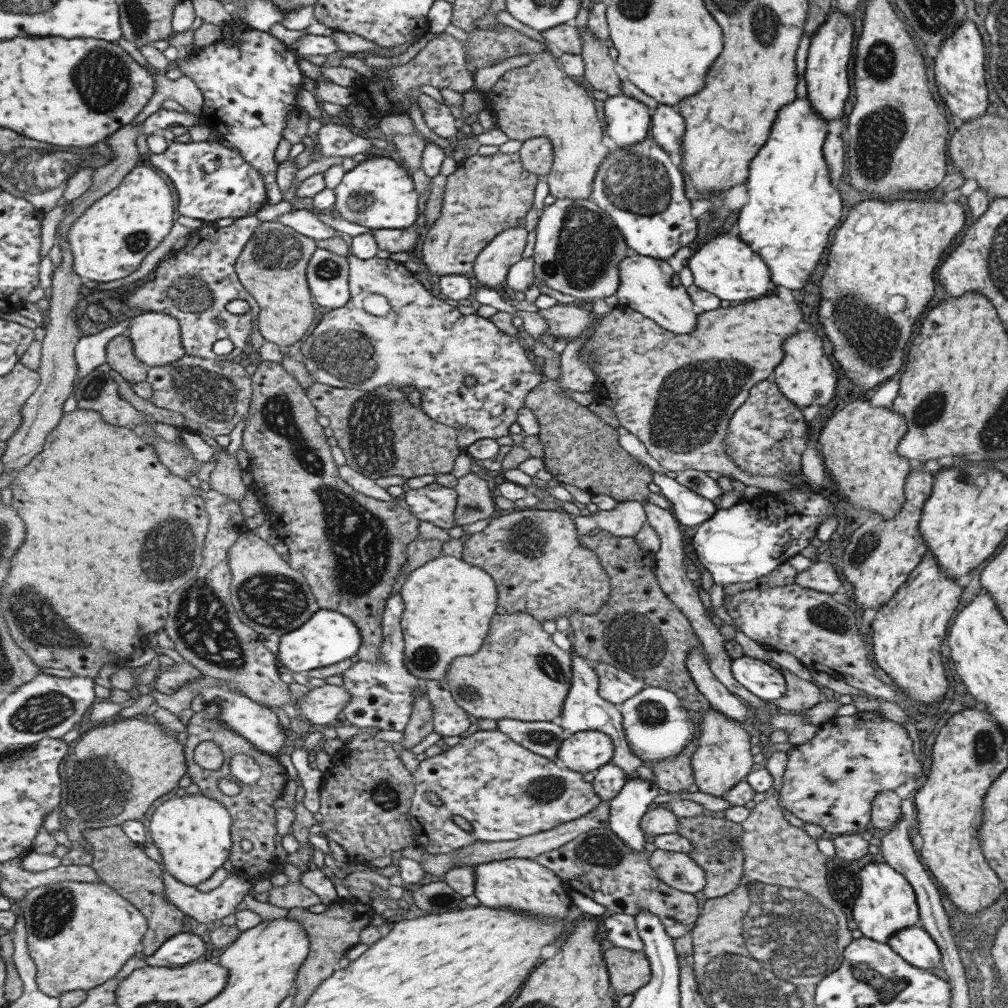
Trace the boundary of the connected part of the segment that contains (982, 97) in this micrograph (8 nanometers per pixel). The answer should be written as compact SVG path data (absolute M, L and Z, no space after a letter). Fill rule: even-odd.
M964 18L953 34L940 44L937 57L933 61L933 78L937 86L937 96L947 106L949 114L961 122L969 122L981 116L987 108L983 66L985 57L981 35L975 29L975 25Z

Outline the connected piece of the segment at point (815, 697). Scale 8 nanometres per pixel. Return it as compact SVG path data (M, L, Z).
M780 669L786 689L784 695L774 702L778 711L789 713L803 713L806 709L815 706L823 697L817 689L816 683L797 677L787 669Z

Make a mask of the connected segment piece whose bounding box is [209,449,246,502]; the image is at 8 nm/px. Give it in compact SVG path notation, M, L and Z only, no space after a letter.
M225 449L215 459L214 468L210 471L209 482L212 488L221 490L230 500L241 500L246 489L241 483L241 472L235 457L225 453Z

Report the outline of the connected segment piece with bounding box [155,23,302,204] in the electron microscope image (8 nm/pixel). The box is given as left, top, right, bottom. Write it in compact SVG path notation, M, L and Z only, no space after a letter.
M225 23L224 27L225 32L221 40L209 45L202 46L196 53L192 54L193 56L187 56L187 58L177 58L176 60L173 60L173 62L169 62L169 65L167 65L164 70L155 71L163 71L163 73L165 73L168 69L178 66L181 70L182 76L190 78L197 85L197 88L199 89L199 92L201 92L202 96L202 105L198 120L201 123L204 123L204 125L210 128L210 130L214 130L214 132L221 136L223 140L227 140L227 142L232 145L232 148L241 155L241 158L247 164L258 170L258 173L262 176L263 188L265 189L264 194L266 194L266 199L264 202L266 204L277 204L277 202L281 200L282 194L280 193L279 189L277 189L277 183L275 182L275 169L278 164L273 161L273 152L277 146L277 142L281 140L280 134L283 130L283 127L285 126L287 113L290 110L299 109L295 101L295 93L301 88L300 85L302 74L298 70L296 54L290 49L289 46L279 41L279 39L272 37L269 33L249 27L248 25L243 26L241 23Z

